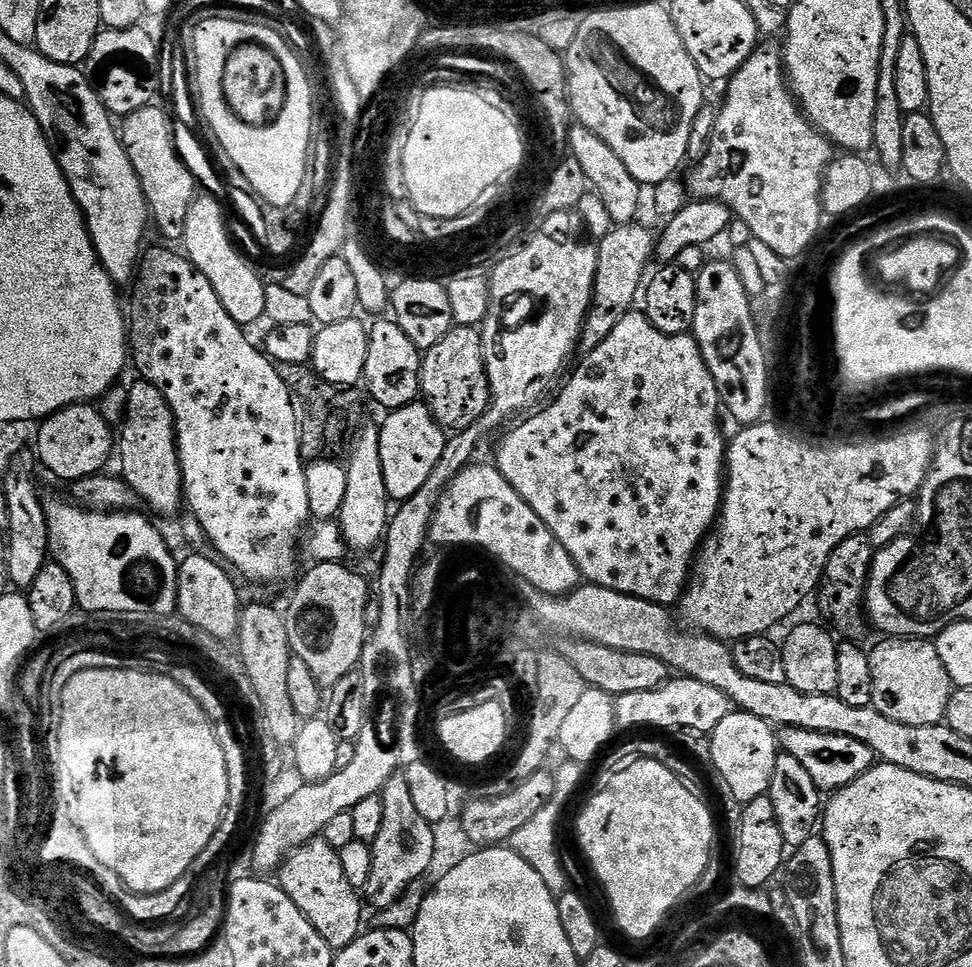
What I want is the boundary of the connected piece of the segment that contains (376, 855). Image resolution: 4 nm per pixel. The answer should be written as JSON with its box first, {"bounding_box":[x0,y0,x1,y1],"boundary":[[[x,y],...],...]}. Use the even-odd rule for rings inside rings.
{"bounding_box":[363,774,434,908],"boundary":[[[403,774],[391,776],[386,782],[383,792],[380,793],[381,804],[384,807],[382,826],[376,839],[371,842],[373,866],[370,869],[370,878],[363,895],[376,908],[388,908],[416,879],[425,875],[430,860],[434,855],[433,825],[418,814],[410,795],[410,786],[406,784]]]}

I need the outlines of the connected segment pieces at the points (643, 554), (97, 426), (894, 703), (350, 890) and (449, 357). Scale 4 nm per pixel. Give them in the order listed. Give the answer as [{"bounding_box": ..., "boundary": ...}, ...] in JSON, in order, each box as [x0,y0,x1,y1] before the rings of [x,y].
[{"bounding_box":[494,310,726,606],"boundary":[[[633,310],[625,314],[610,330],[605,340],[583,357],[580,369],[568,380],[568,385],[560,392],[560,397],[545,412],[537,411],[529,415],[521,428],[516,428],[500,444],[500,453],[494,460],[495,467],[514,486],[514,490],[546,522],[546,526],[554,534],[562,546],[574,558],[580,567],[581,577],[598,587],[606,587],[624,596],[633,596],[649,600],[655,604],[672,606],[684,595],[689,583],[694,561],[705,540],[713,531],[720,515],[720,506],[724,499],[726,483],[726,435],[720,429],[722,405],[714,378],[703,360],[699,346],[693,335],[668,336],[659,332],[648,320],[643,311]]]},{"bounding_box":[34,406,114,482],"boundary":[[[73,406],[56,412],[40,425],[38,442],[34,447],[39,463],[60,480],[75,482],[105,471],[108,459],[114,456],[114,428],[103,420],[99,407]]]},{"bounding_box":[868,638,954,726],"boundary":[[[884,638],[876,649],[871,649],[868,661],[870,662],[870,670],[874,678],[874,698],[872,699],[872,707],[878,710],[878,714],[886,714],[886,718],[890,718],[894,722],[902,722],[906,726],[930,726],[931,724],[940,724],[947,717],[948,703],[954,691],[952,680],[946,674],[946,670],[942,666],[942,658],[938,658],[938,650],[935,643],[929,642],[924,638]]]},{"bounding_box":[278,838,361,950],"boundary":[[[322,838],[304,844],[291,853],[281,865],[278,875],[281,888],[302,910],[302,914],[308,916],[318,934],[322,934],[322,938],[333,950],[345,948],[361,935],[361,897],[344,875],[339,851],[333,849]]]},{"bounding_box":[420,327,489,434],"boundary":[[[453,327],[433,348],[423,353],[420,362],[420,391],[423,403],[432,411],[436,423],[449,433],[455,434],[474,426],[482,418],[489,405],[487,370],[484,365],[484,337],[479,327]]]}]

